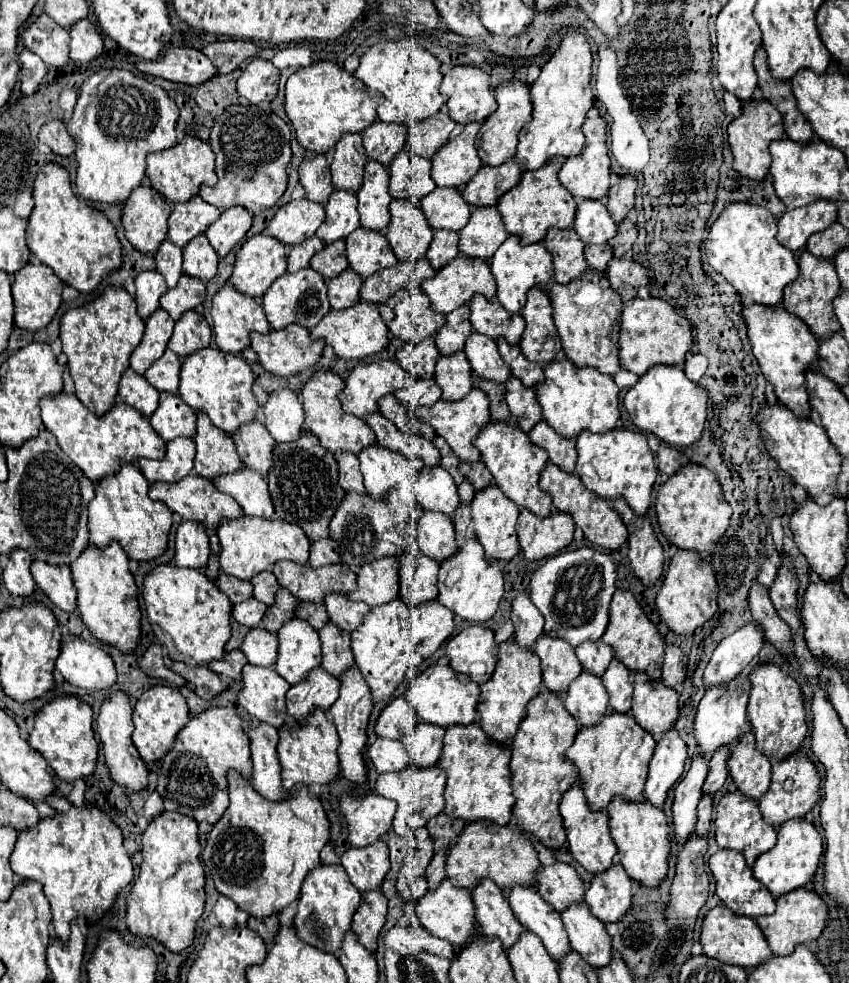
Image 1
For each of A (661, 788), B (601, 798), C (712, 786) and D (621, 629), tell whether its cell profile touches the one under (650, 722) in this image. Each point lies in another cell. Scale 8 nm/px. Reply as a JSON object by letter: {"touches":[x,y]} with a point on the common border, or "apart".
{"A":{"touches":[664,733]},"B":{"touches":[641,726]},"C":"apart","D":{"touches":[647,676]}}

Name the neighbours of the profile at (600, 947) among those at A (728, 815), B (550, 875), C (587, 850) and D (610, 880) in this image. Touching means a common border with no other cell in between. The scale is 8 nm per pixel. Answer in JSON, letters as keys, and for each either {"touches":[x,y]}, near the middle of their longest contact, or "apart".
{"A":"apart","B":{"touches":[572,904]},"C":"apart","D":{"touches":[593,914]}}

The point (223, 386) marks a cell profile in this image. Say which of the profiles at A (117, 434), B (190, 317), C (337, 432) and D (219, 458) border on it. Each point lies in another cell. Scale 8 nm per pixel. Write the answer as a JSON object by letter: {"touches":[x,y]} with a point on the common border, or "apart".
{"A":"apart","B":{"touches":[195,351]},"C":"apart","D":{"touches":[213,424]}}

